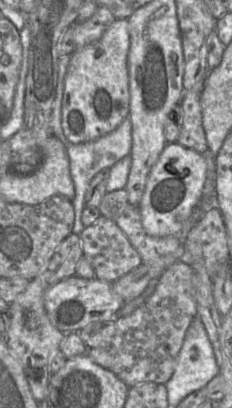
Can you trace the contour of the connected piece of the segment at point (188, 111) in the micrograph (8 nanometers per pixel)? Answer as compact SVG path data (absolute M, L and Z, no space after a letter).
M198 82L192 89L186 90L180 100L182 108L182 125L177 143L195 150L207 153L208 146L202 125L201 94L205 82Z

